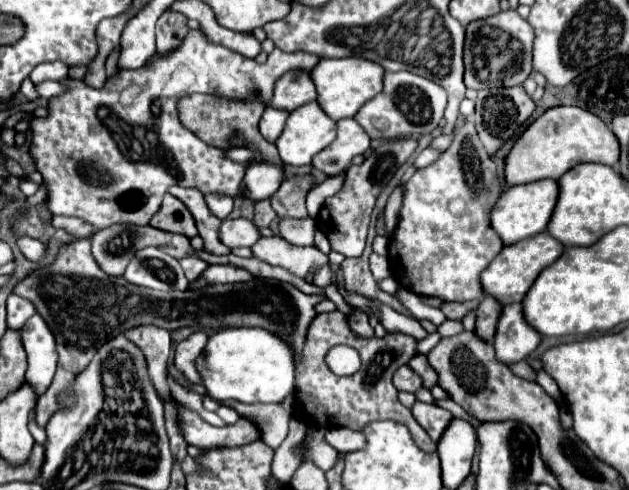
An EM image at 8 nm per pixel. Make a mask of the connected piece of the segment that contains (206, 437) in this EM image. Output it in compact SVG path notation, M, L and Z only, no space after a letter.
M178 405L178 415L180 415L180 429L184 431L188 443L202 449L242 447L262 439L260 427L248 417L240 417L234 425L214 427L202 421L194 411L184 409L182 405Z

